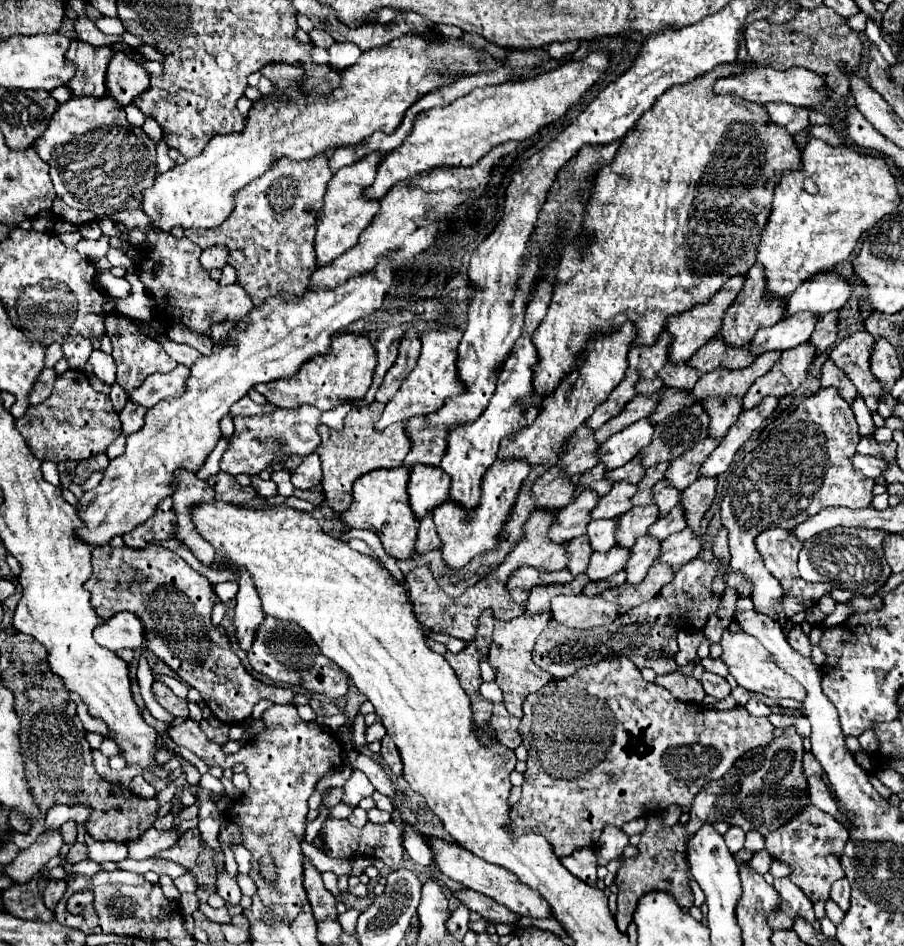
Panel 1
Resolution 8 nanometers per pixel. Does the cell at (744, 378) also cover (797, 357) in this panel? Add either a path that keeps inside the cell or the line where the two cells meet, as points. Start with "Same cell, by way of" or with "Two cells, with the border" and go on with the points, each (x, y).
Two cells, with the border (743, 397), (760, 376), (765, 376), (772, 370), (774, 364), (781, 358), (782, 351)

